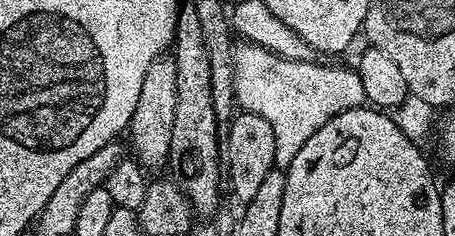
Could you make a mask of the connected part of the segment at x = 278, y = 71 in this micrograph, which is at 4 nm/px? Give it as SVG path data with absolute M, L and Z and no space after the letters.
M251 42L239 44L234 57L236 102L241 110L258 113L270 122L275 135L277 168L288 168L302 145L338 112L365 104L362 79L353 68L328 67L310 59L288 60Z

